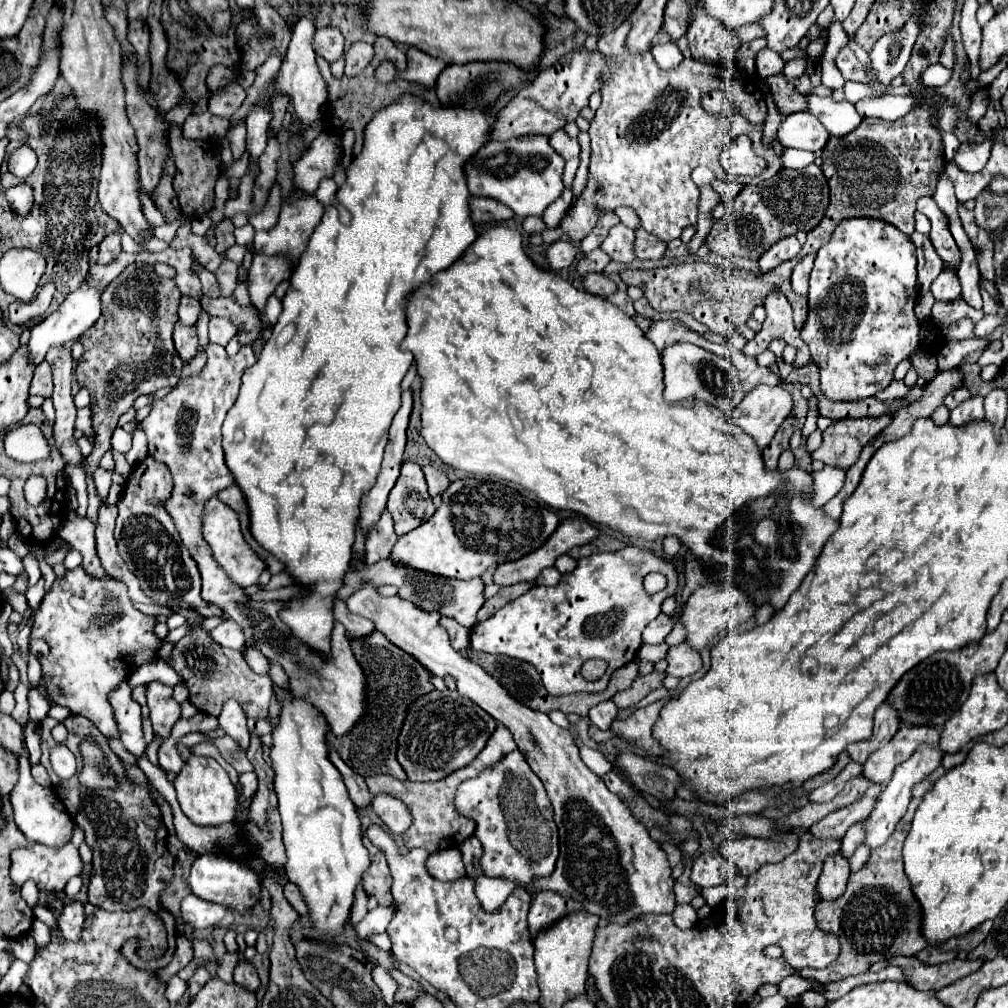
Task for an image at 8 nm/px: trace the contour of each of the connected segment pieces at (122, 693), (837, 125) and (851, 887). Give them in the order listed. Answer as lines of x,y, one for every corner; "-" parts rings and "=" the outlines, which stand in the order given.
129,678
127,682
119,682
119,686
115,686
115,690
111,690
111,706
115,706
115,720
119,722
119,740
125,746
125,750
129,754
133,754
137,760
145,756
147,750
147,742
143,738
143,730
141,730
141,708
139,704
131,698
133,688
129,686
=
817,94
809,96
809,112
829,130
831,136
843,138
853,132
863,120
855,106
847,100
835,102
831,96
821,98
=
919,798
911,800
903,820
899,820
899,826
891,834
889,842
873,850
865,866
859,872
851,874
847,890
841,898
837,898
835,902
821,900
817,904
815,910
817,926
839,938
841,952
823,970
813,970
813,968
799,970
801,978
817,980
817,982
841,980
847,976
857,976
867,972
869,966
879,960
889,960
893,956
915,956
919,950
927,948
927,942
923,942
923,936
919,934
921,908
911,892
911,884
903,872
903,860
901,860
901,848
909,834
911,820
919,804
921,804

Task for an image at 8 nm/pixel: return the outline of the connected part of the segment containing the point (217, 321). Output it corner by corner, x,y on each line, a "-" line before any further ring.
211,318
209,322
209,338
215,344
227,346
227,342
235,336
235,332
237,332
235,324
229,322
227,318

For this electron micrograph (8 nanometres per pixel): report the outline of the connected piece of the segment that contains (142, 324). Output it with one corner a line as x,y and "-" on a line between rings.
129,264
101,294
101,318
89,328
79,342
85,346
85,354
77,362
77,382
85,386
91,394
91,422
93,422
93,450
83,460
85,474
93,474
99,468
99,460
111,448
111,436
117,428
121,414
125,414
137,396
153,394
163,386
175,386
179,382
179,374
183,368
183,360
175,352
173,346
173,326
177,322
177,306
181,292
169,278
159,278
155,274
153,264

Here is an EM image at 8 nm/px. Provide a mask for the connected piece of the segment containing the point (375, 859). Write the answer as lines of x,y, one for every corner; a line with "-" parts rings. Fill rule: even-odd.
363,836
363,844
369,850
369,858
371,858
371,866
367,870
367,874
363,874
363,886
365,892
375,896
377,902
381,906
393,906
393,896
391,896
391,874
389,874
389,866
385,860
385,854
375,848
369,838

